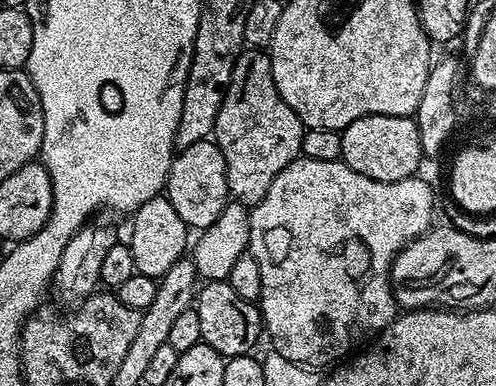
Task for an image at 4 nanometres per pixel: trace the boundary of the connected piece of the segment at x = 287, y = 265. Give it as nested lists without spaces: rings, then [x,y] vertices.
[[[300,155],[273,179],[269,191],[265,192],[265,197],[250,210],[249,252],[253,255],[253,259],[257,259],[257,267],[261,267],[261,295],[257,304],[259,312],[263,314],[266,340],[271,340],[270,348],[274,352],[285,355],[285,359],[298,365],[320,367],[319,365],[332,364],[331,366],[334,366],[336,363],[342,362],[348,355],[354,354],[362,346],[359,345],[362,341],[370,342],[372,338],[383,332],[383,328],[387,324],[395,320],[397,306],[391,290],[391,265],[395,262],[395,256],[408,243],[426,233],[433,225],[431,212],[435,209],[435,193],[431,190],[430,183],[422,181],[421,178],[422,176],[416,175],[400,181],[378,181],[369,179],[369,175],[361,175],[357,171],[353,171],[341,159],[321,162],[320,159]]]

